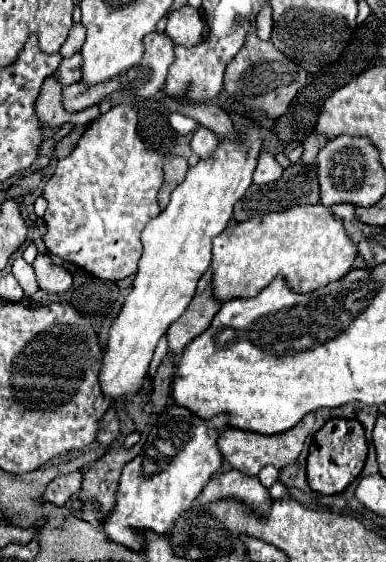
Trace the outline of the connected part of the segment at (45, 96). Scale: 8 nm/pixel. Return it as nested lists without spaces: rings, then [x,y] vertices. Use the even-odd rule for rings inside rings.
[[[56,74],[48,76],[44,80],[44,86],[40,90],[40,96],[36,100],[36,114],[40,122],[46,126],[62,126],[66,122],[72,124],[91,124],[98,116],[100,110],[97,105],[88,107],[83,113],[70,113],[62,108],[62,84],[58,82]]]

